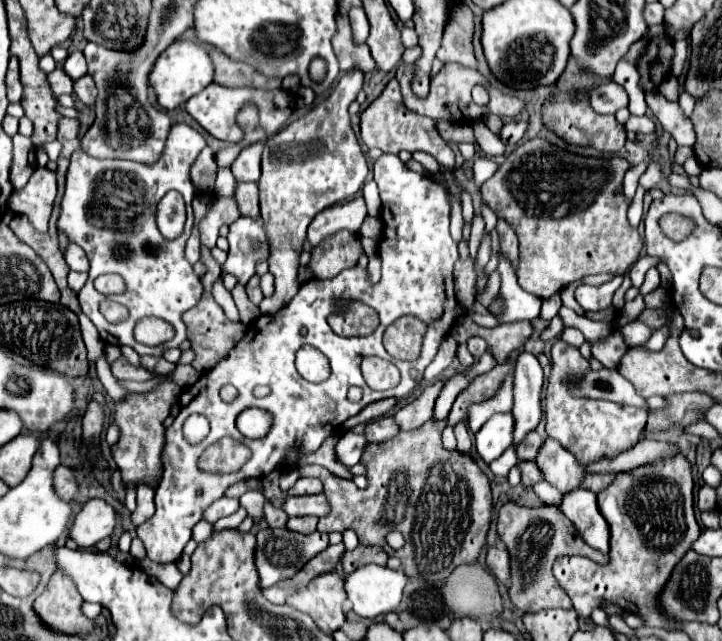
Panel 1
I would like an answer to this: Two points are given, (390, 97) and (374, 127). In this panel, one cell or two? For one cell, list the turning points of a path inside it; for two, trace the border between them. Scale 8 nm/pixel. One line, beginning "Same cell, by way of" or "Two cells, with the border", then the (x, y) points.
Same cell, by way of (377, 111)

